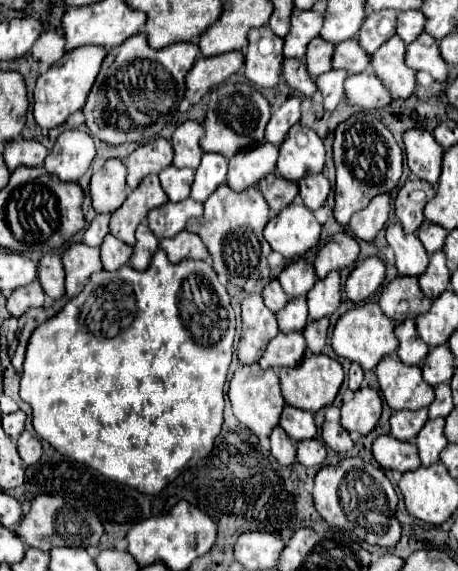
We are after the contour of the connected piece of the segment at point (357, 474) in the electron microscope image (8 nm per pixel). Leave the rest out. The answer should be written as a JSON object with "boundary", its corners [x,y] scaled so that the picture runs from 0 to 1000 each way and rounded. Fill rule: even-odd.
{"boundary":[[[784,800],[749,804],[736,818],[705,818],[688,832],[683,877],[692,898],[723,919],[740,926],[775,930],[788,947],[828,958],[862,958],[876,944],[876,919],[862,905],[867,898],[867,863],[845,839],[841,825],[801,814]]]}

